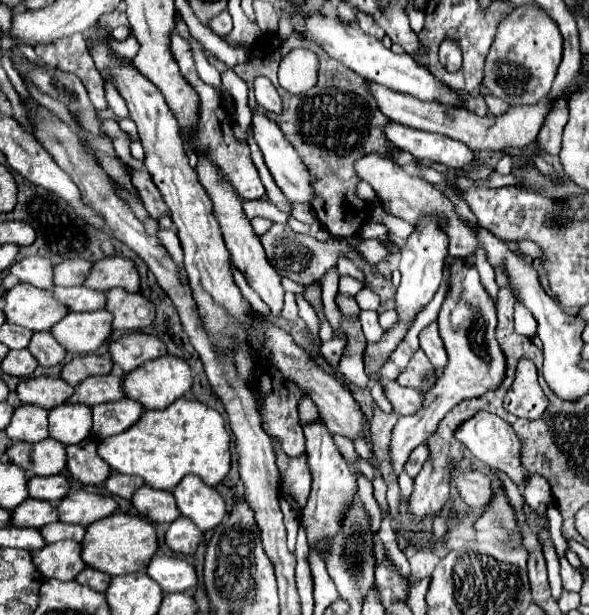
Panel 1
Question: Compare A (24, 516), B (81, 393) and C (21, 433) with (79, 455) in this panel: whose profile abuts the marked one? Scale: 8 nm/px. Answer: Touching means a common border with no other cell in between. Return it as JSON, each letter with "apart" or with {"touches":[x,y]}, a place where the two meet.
{"A":"apart","B":"apart","C":"apart"}

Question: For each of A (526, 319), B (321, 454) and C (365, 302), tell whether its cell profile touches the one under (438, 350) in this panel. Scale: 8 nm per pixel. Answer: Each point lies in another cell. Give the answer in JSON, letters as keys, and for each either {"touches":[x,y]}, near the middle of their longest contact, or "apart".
{"A":"apart","B":"apart","C":"apart"}

